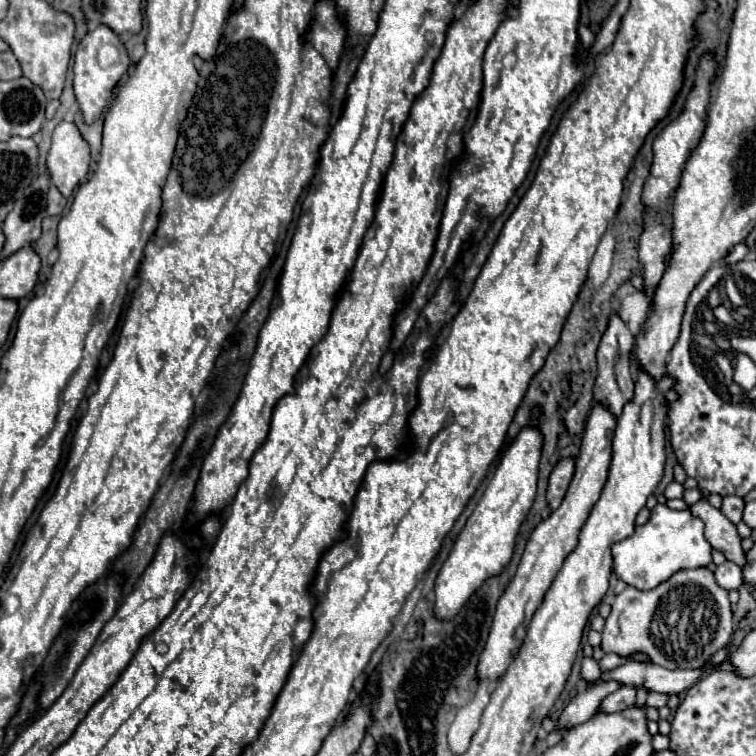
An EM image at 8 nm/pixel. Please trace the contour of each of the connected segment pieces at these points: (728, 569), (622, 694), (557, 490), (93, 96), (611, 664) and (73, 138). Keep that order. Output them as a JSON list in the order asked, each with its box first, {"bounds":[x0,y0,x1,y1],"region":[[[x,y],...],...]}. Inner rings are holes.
[{"bounds":[714,562,742,590],"region":[[[724,562],[716,568],[714,572],[714,578],[716,582],[724,588],[724,590],[738,590],[742,586],[742,578],[740,578],[740,566],[734,564],[734,562]]]},{"bounds":[598,688,636,714],"region":[[[618,688],[616,692],[608,694],[608,696],[602,700],[598,712],[604,712],[604,714],[622,712],[622,710],[630,708],[630,706],[634,704],[634,700],[636,700],[636,690],[632,690],[632,688]]]},{"bounds":[546,458,574,510],"region":[[[564,458],[554,466],[550,480],[548,480],[548,492],[546,492],[546,500],[548,500],[550,510],[556,510],[556,506],[560,506],[560,502],[568,490],[568,484],[572,480],[572,474],[574,474],[574,460],[572,458]]]},{"bounds":[74,28,130,124],"region":[[[94,28],[78,44],[78,50],[74,54],[74,96],[78,100],[78,106],[80,106],[84,124],[92,124],[102,114],[102,110],[106,108],[108,100],[112,100],[114,86],[118,84],[120,76],[128,70],[128,64],[130,64],[130,60],[128,60],[128,54],[126,54],[124,44],[120,42],[120,38],[110,28]],[[104,44],[112,44],[118,50],[118,54],[120,54],[118,56],[118,62],[114,62],[112,66],[102,66],[100,62],[96,62],[96,54],[98,54],[98,50]]]},{"bounds":[598,654,630,670],"region":[[[606,654],[598,664],[600,664],[600,670],[614,670],[616,666],[624,664],[626,660],[630,660],[630,658],[620,658],[620,656],[616,656],[616,654]]]},{"bounds":[46,122,90,196],"region":[[[60,122],[52,136],[52,146],[46,158],[50,182],[62,196],[70,196],[86,178],[90,164],[90,146],[82,140],[72,122]]]}]

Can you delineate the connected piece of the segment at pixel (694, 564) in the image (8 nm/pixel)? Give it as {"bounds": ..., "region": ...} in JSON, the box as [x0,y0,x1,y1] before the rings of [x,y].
{"bounds":[612,504,712,590],"region":[[[656,504],[652,508],[650,520],[636,528],[636,532],[612,546],[614,574],[618,580],[634,586],[638,590],[652,590],[658,584],[666,582],[672,574],[686,568],[700,568],[712,562],[712,546],[704,538],[704,522],[692,518],[688,510],[670,510],[666,504]]]}

